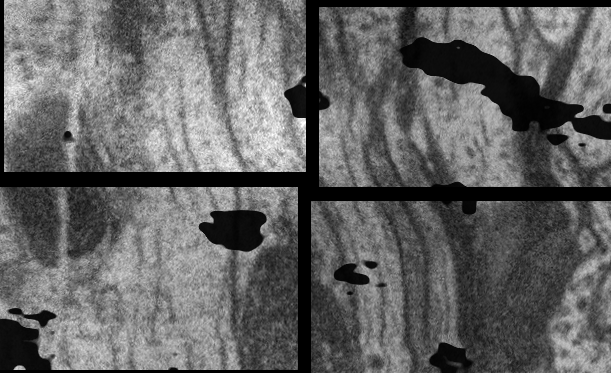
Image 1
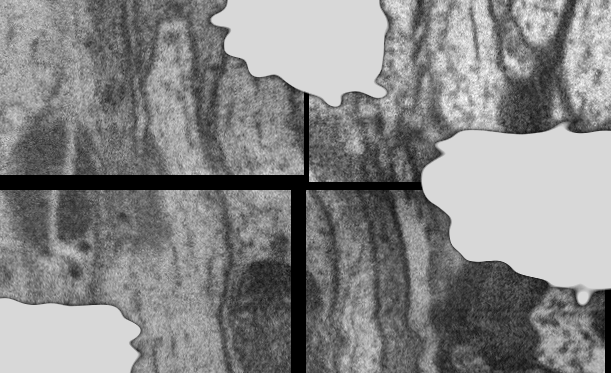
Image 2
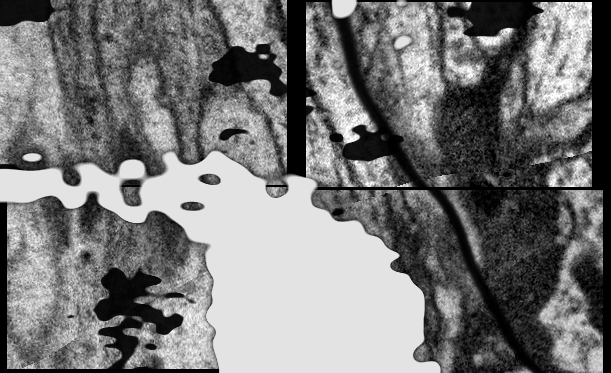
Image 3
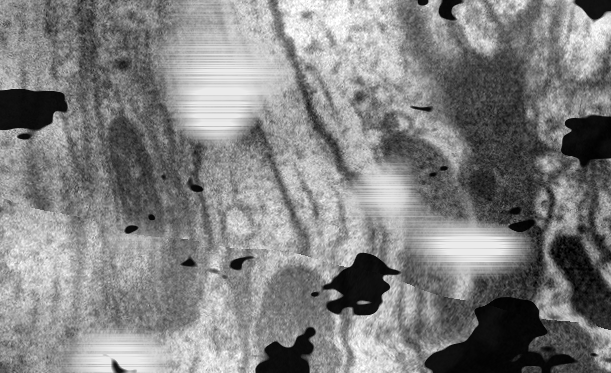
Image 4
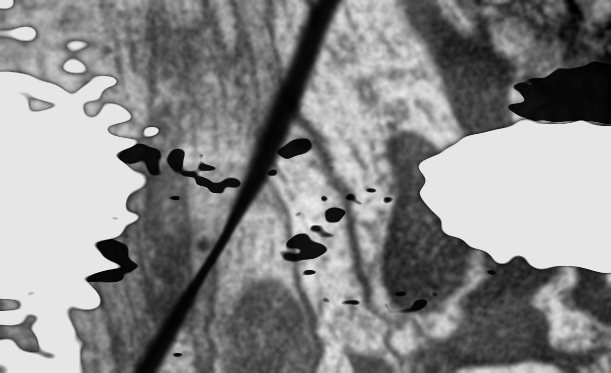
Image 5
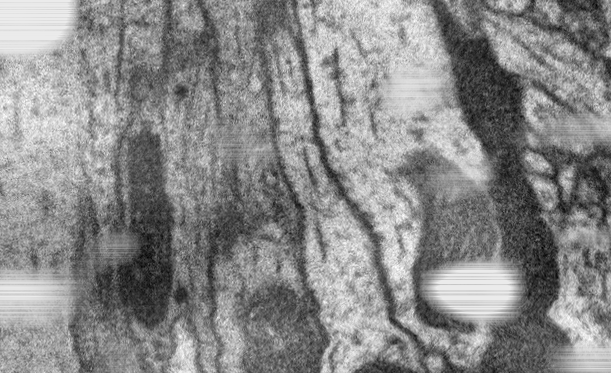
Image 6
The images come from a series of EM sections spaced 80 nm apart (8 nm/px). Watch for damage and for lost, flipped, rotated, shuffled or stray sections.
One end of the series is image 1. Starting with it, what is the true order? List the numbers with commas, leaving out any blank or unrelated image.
1, 2, 3, 4, 5, 6

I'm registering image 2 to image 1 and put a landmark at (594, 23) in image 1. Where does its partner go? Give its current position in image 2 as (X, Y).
(578, 30)

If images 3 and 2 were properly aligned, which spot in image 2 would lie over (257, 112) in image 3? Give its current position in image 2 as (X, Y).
(275, 96)

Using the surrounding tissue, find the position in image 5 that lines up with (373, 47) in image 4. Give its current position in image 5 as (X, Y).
(359, 28)

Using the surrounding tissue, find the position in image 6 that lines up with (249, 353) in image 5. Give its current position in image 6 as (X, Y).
(258, 347)

